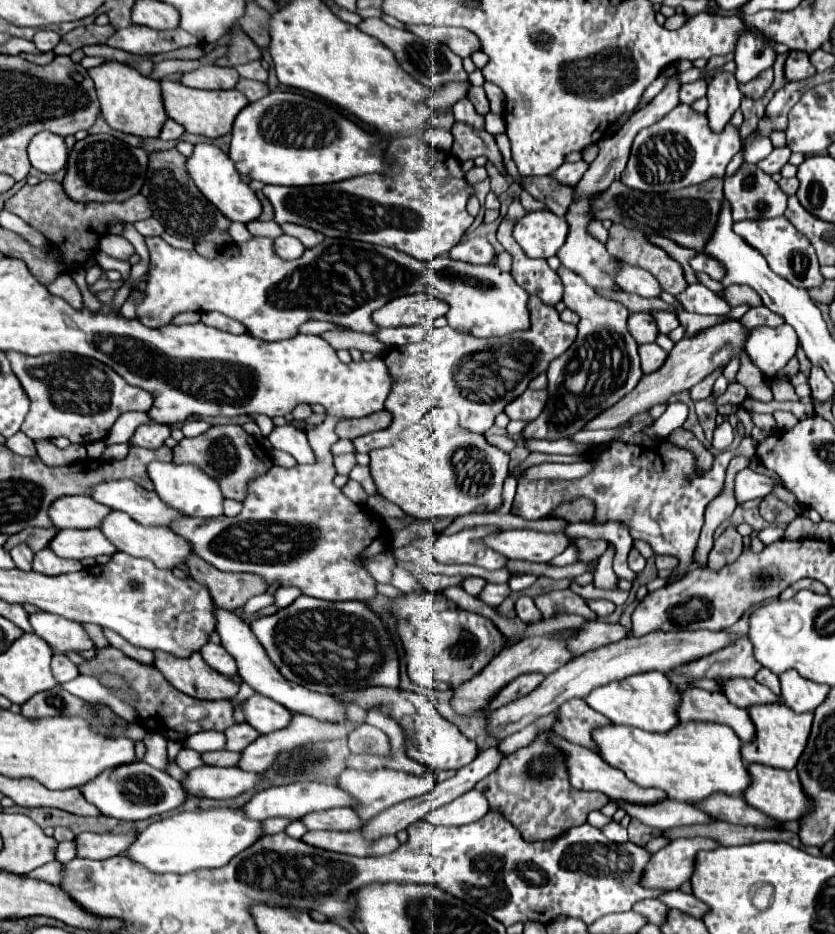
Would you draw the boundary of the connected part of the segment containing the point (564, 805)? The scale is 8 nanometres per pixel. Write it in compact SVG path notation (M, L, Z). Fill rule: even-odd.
M538 737L528 747L522 747L518 751L514 751L512 755L504 757L504 763L500 763L500 767L492 775L488 775L488 779L482 779L480 783L476 783L476 789L486 795L488 803L490 803L490 809L502 813L514 827L520 829L522 837L528 839L528 841L554 839L556 835L562 835L570 827L586 823L584 817L586 817L588 811L602 809L608 803L608 797L604 793L598 793L598 791L574 791L570 787L564 755L556 747L552 747L544 737Z

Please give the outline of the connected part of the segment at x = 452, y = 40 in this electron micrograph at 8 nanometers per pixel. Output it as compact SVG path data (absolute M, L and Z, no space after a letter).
M406 25L406 29L414 35L418 35L424 41L436 41L436 43L448 43L448 47L460 55L470 57L474 51L480 49L480 41L472 31L460 29L460 27L432 27L432 25Z

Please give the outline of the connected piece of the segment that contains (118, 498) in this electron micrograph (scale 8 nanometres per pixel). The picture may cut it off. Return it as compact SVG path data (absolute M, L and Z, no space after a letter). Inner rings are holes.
M120 479L120 481L108 481L92 487L90 497L96 503L102 503L110 509L128 513L134 521L142 525L162 525L168 527L168 523L176 517L182 517L178 511L164 507L156 491L146 491L140 485Z

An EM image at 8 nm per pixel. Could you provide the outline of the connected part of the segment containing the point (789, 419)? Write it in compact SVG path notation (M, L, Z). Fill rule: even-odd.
M777 411L773 416L776 420L778 429L791 429L798 422L798 419L792 413Z

